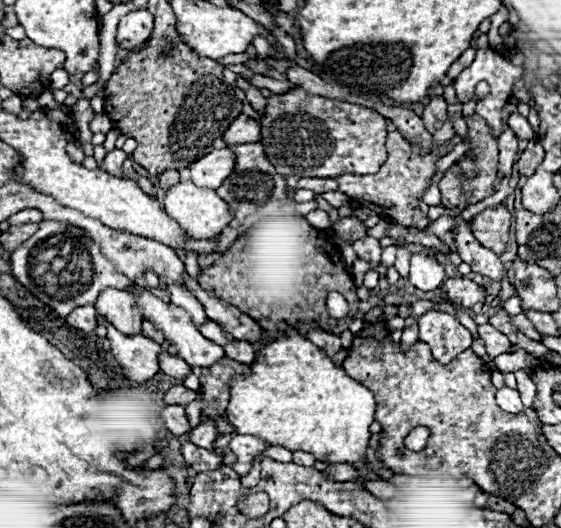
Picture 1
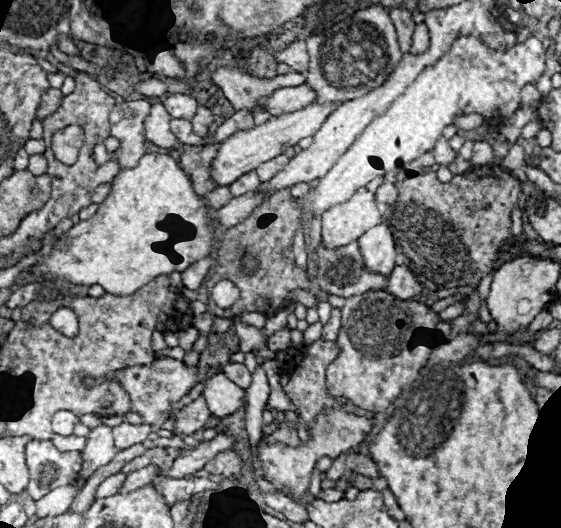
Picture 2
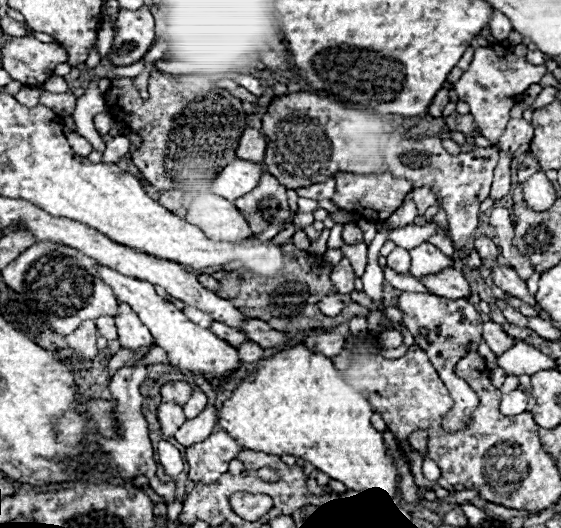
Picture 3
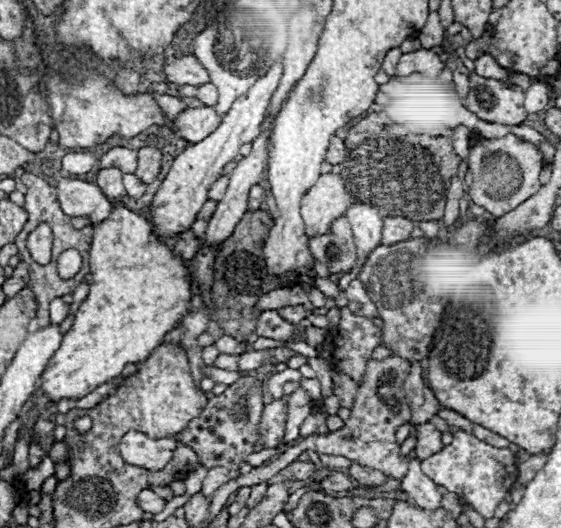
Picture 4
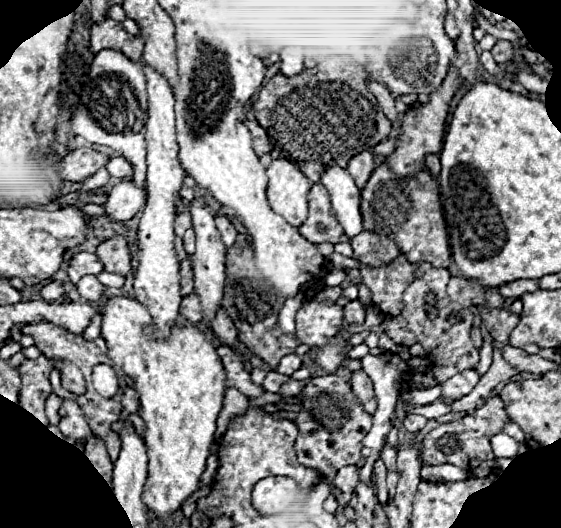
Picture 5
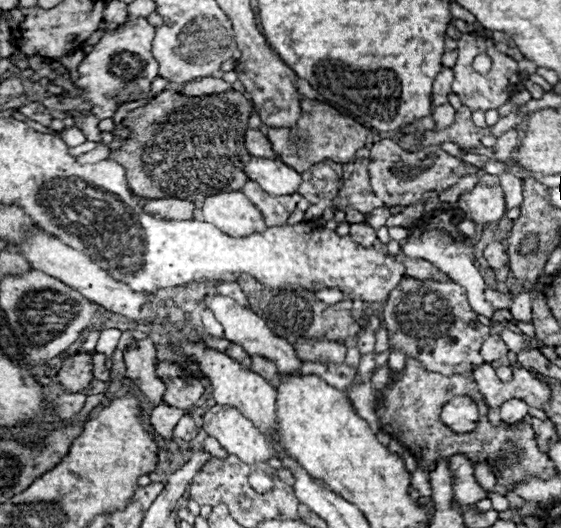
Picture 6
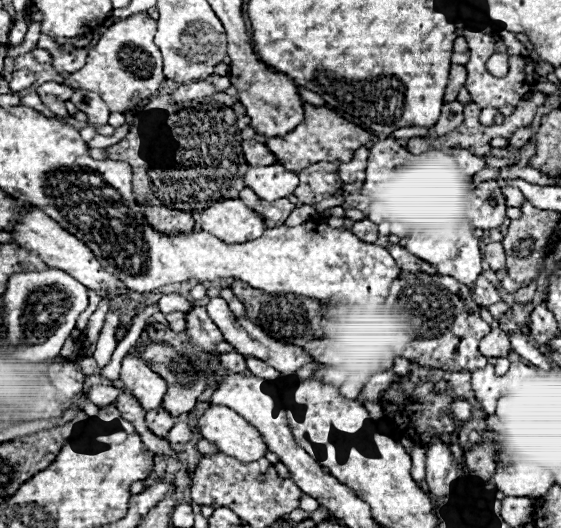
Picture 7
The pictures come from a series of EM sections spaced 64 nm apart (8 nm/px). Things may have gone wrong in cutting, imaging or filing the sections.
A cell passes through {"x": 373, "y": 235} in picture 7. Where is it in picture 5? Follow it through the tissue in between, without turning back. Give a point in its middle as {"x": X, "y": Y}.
{"x": 354, "y": 314}

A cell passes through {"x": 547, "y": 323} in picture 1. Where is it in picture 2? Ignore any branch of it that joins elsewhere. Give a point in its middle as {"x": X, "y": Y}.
{"x": 134, "y": 480}

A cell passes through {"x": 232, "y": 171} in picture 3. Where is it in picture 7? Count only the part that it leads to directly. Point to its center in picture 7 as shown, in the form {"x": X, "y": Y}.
{"x": 271, "y": 183}

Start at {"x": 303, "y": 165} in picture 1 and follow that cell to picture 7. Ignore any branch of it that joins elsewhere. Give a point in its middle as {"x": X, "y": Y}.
{"x": 324, "y": 136}

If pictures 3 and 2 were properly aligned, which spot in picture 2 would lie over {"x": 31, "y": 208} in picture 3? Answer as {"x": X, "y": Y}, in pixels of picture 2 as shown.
{"x": 429, "y": 56}

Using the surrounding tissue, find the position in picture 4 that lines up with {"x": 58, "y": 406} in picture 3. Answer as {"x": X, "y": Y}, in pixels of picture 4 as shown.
{"x": 128, "y": 49}

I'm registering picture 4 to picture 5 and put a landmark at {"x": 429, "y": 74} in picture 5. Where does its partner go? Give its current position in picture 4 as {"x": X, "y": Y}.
{"x": 504, "y": 194}

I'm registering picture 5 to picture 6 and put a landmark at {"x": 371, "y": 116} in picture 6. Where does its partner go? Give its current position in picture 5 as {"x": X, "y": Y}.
{"x": 456, "y": 246}

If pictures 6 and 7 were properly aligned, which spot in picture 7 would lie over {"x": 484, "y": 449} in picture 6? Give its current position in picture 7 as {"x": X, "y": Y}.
{"x": 479, "y": 447}

